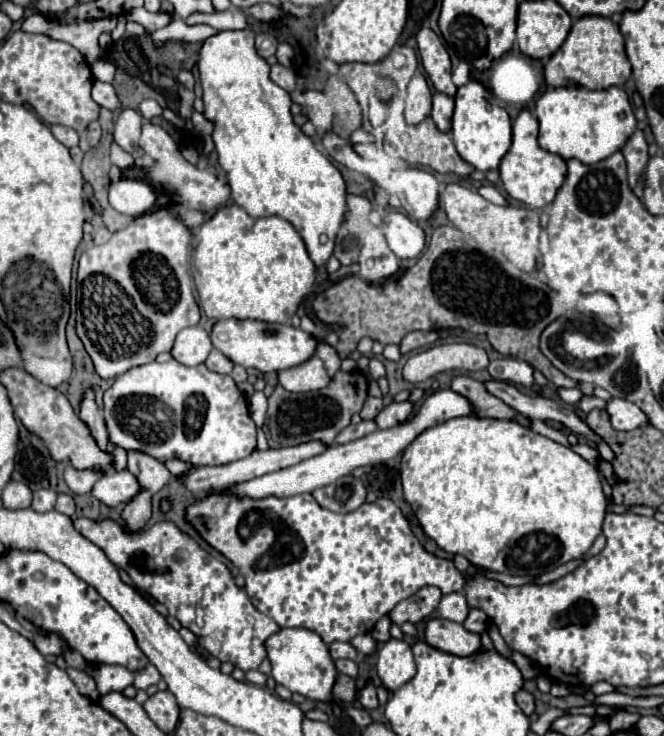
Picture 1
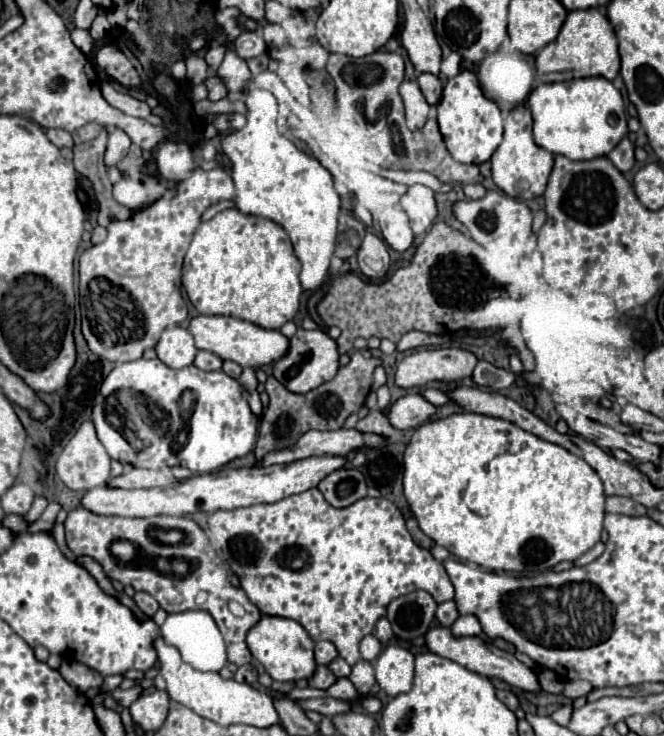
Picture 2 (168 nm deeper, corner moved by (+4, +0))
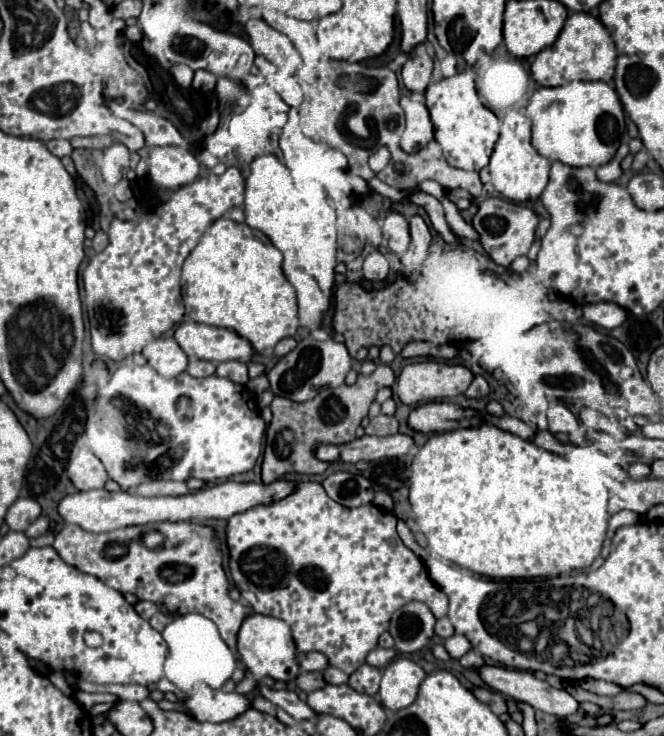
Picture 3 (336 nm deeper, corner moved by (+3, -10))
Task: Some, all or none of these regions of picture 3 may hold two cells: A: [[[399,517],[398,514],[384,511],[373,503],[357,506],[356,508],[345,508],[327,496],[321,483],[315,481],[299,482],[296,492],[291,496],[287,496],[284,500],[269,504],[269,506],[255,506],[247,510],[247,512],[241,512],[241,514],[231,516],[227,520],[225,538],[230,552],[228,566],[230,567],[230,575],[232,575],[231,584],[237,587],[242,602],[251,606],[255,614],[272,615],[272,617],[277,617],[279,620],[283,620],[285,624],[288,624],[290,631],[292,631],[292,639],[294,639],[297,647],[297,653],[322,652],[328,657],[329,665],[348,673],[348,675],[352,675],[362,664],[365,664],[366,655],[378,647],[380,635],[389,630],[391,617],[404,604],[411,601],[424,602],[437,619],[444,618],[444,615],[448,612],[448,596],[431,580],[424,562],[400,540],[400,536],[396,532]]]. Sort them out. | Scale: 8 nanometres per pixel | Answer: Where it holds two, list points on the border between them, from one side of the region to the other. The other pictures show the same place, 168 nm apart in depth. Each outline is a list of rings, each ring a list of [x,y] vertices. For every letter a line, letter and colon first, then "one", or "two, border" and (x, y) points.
A: one

